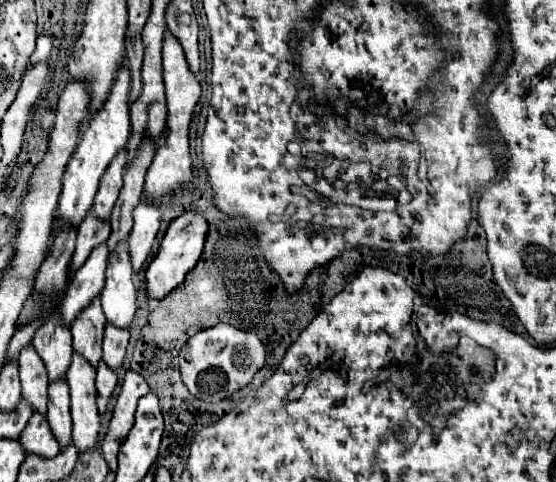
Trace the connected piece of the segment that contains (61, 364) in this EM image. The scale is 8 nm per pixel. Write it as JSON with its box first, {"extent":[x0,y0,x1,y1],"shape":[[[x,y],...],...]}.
{"extent":[32,312,72,382],"shape":[[[58,312],[50,322],[46,322],[46,326],[42,326],[42,330],[38,330],[32,346],[42,358],[50,382],[62,380],[72,362],[72,334],[62,326],[62,322],[58,322]]]}

